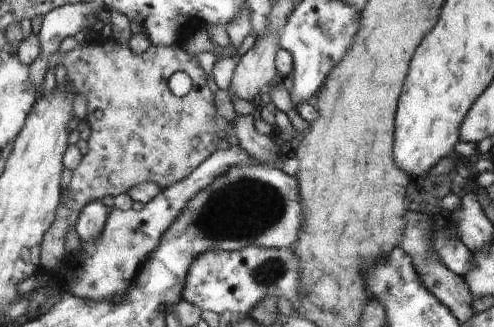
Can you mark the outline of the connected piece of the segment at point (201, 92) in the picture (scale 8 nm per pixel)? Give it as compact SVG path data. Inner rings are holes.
M101 35L88 41L88 44L77 46L72 52L61 56L53 54L49 60L49 68L55 65L58 73L66 76L68 85L75 94L82 96L82 114L92 126L92 134L88 143L88 153L82 157L80 165L74 169L68 190L69 195L63 196L63 205L57 210L57 218L53 226L45 235L42 243L42 266L44 274L51 277L56 275L63 267L65 259L64 250L65 234L69 224L76 224L77 216L82 212L86 203L102 199L104 196L118 196L128 192L140 183L154 183L162 190L172 187L174 183L188 178L216 151L212 144L212 138L216 134L214 130L214 101L212 90L208 88L204 70L198 66L198 59L186 51L180 44L164 46L151 45L148 51L142 54L132 52L130 47L121 46L116 40L114 44L105 41ZM174 72L186 72L192 80L190 94L176 96L168 87L168 78ZM198 137L200 146L198 149L191 142Z

